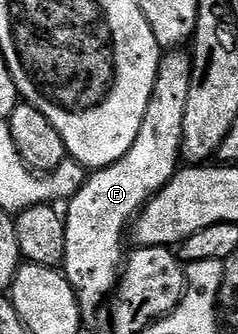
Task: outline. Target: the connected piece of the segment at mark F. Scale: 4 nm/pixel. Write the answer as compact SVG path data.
M169 50L161 57L161 68L157 71L153 97L147 102L147 114L143 114L143 126L139 126L139 138L127 150L119 162L106 168L96 169L82 184L81 189L68 201L69 212L64 213L67 230L67 250L63 271L69 284L77 292L81 311L86 317L93 316L106 303L107 297L116 289L121 275L123 261L127 256L127 233L138 212L157 195L179 170L181 159L181 138L183 136L183 114L187 114L187 93L191 90L193 61L188 51Z

